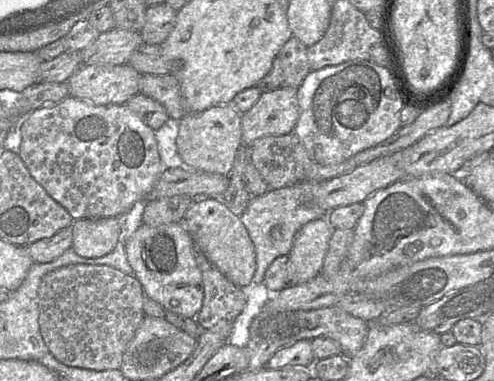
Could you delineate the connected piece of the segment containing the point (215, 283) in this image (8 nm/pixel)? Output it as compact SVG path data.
M197 248L195 259L202 274L204 290L202 306L195 317L198 326L200 329L202 329L202 331L205 331L215 326L221 320L234 322L242 313L246 305L246 297L242 291L242 288L237 287L231 281L229 281L215 266L213 266L207 260L201 251L197 250Z

